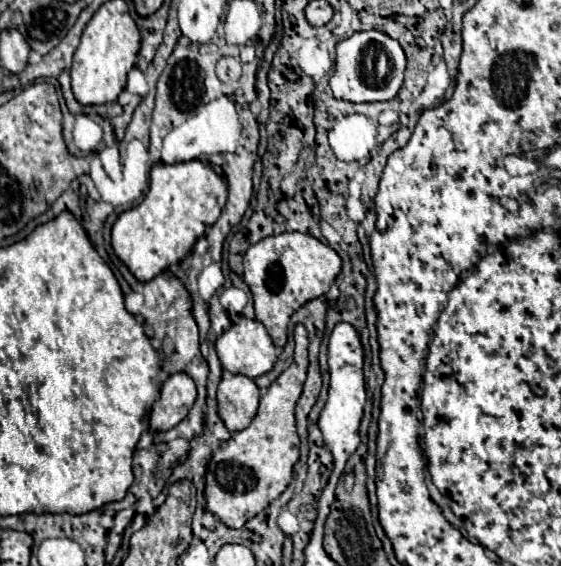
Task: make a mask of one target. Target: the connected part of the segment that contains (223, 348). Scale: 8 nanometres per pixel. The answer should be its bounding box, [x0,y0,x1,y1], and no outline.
[215,317,277,379]

